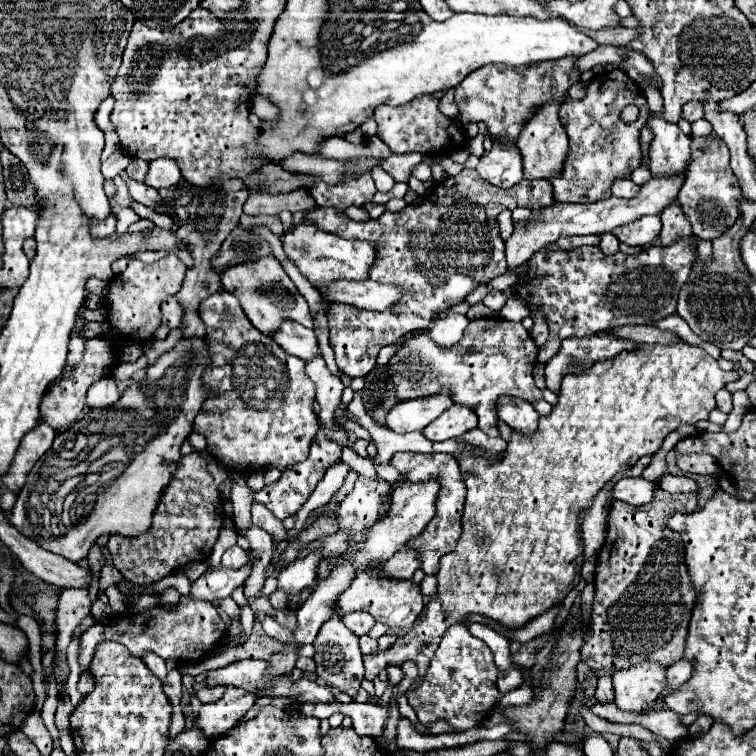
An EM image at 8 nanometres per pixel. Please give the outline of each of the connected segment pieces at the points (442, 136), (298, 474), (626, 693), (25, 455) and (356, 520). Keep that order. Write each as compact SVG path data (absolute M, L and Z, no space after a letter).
M430 94L416 96L408 104L402 106L378 106L374 110L374 120L378 124L376 136L396 154L404 152L420 152L422 156L440 156L452 154L454 150L462 148L466 142L464 128L454 120L444 116L438 110L438 100Z
M320 428L320 432L316 434L316 440L312 442L308 460L304 460L304 464L296 464L296 468L292 468L292 472L284 472L284 474L280 476L280 480L278 480L274 486L266 486L266 488L262 488L260 492L256 492L252 502L264 504L264 506L266 506L276 518L280 518L280 520L284 520L284 518L290 516L290 514L296 514L296 512L300 510L300 506L308 500L308 496L312 494L312 490L316 488L316 484L322 480L322 476L324 476L328 464L334 462L336 458L340 458L340 452L342 452L342 446L336 444L336 442L326 440L324 428Z
M644 658L634 666L614 670L614 700L618 708L626 712L646 712L668 686L666 670L666 666L650 658Z
M46 422L38 424L34 430L24 434L20 448L16 452L16 464L12 464L12 476L8 476L8 484L12 484L16 492L24 486L30 468L52 448L54 436L56 436L54 428L48 426Z
M358 476L354 490L342 500L336 512L340 528L354 530L350 544L356 544L356 536L360 536L360 532L368 528L372 520L378 520L382 496L388 494L390 490L392 486L384 480L370 480L370 478Z

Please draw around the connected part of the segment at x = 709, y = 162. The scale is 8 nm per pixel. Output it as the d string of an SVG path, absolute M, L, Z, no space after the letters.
M716 144L712 152L704 152L704 156L696 156L688 168L688 176L684 188L678 194L678 204L684 208L686 218L692 224L694 236L704 240L712 240L722 236L738 218L738 202L740 202L740 186L730 168L728 148L724 144Z

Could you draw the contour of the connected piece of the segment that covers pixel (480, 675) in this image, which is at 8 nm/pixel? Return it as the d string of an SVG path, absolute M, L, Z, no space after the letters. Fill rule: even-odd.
M454 624L442 636L442 642L428 664L426 674L414 690L408 690L408 704L416 710L416 716L422 724L446 720L454 730L468 730L478 724L478 706L488 712L500 700L496 688L498 666L494 664L492 650L472 636L466 624Z

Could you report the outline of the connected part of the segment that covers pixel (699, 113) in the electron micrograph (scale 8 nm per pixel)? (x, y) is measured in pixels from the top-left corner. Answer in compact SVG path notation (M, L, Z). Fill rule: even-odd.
M690 100L688 104L682 106L682 116L688 120L688 122L694 122L698 118L704 118L704 106L702 102L698 100Z

